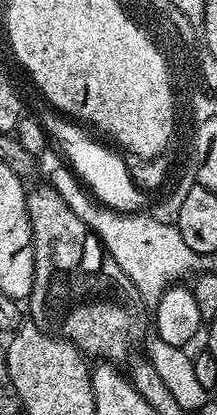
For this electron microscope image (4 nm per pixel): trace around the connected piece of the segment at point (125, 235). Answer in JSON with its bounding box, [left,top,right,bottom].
[37,147,197,306]

